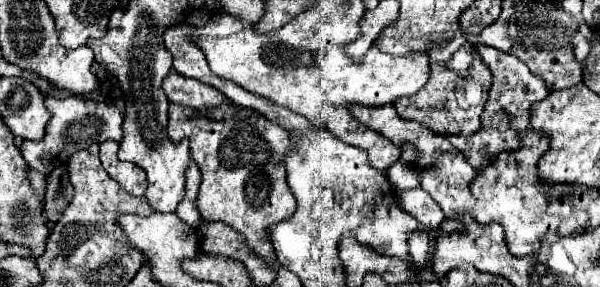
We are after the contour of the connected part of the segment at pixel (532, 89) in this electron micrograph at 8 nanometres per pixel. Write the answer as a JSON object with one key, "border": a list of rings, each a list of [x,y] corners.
{"border":[[[476,45],[476,49],[492,71],[492,89],[490,89],[490,99],[486,103],[486,111],[482,113],[482,125],[498,127],[498,125],[506,123],[510,127],[516,127],[518,123],[524,123],[524,127],[528,127],[530,125],[530,107],[548,95],[548,89],[544,87],[544,79],[532,75],[530,69],[514,55],[508,55],[504,51],[498,51],[488,45]]]}

